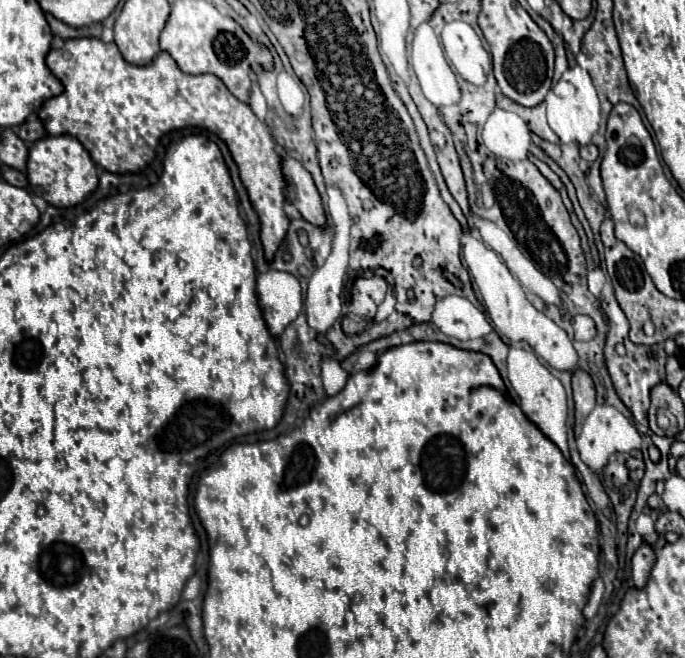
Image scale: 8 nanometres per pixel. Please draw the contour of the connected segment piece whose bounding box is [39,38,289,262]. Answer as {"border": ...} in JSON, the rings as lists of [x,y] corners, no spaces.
{"border":[[[79,38],[79,40],[65,40],[63,50],[53,48],[47,56],[49,70],[63,82],[65,92],[61,96],[49,98],[41,110],[39,118],[45,126],[45,130],[51,136],[69,134],[75,136],[85,150],[91,154],[91,158],[107,172],[111,174],[135,174],[143,172],[153,160],[157,146],[163,136],[167,136],[173,130],[183,128],[205,128],[213,134],[217,134],[229,148],[237,168],[241,182],[249,194],[249,202],[253,204],[253,210],[259,216],[261,222],[261,244],[265,252],[265,260],[271,262],[277,248],[283,244],[287,230],[289,230],[289,218],[285,214],[285,176],[283,176],[283,154],[279,152],[275,138],[271,136],[271,130],[265,122],[261,122],[249,104],[237,100],[227,92],[227,86],[211,74],[185,74],[177,68],[175,60],[167,52],[159,52],[159,56],[149,66],[133,66],[123,60],[115,44],[105,44],[97,38]]]}

